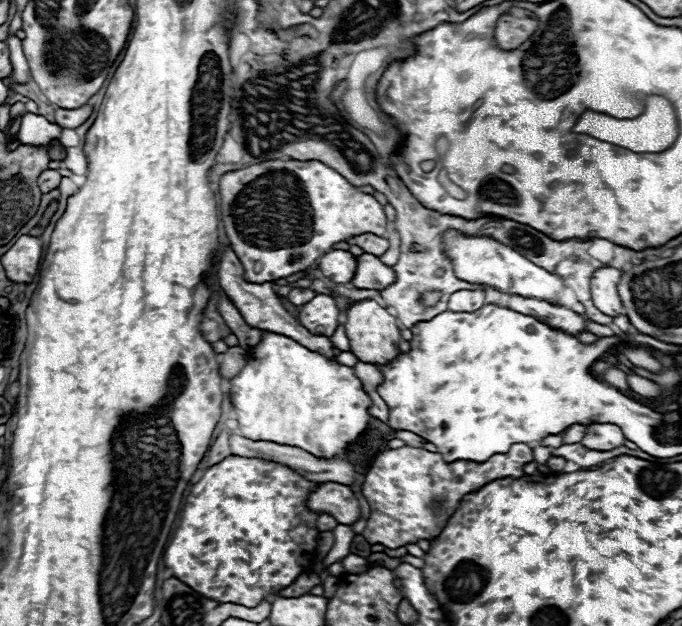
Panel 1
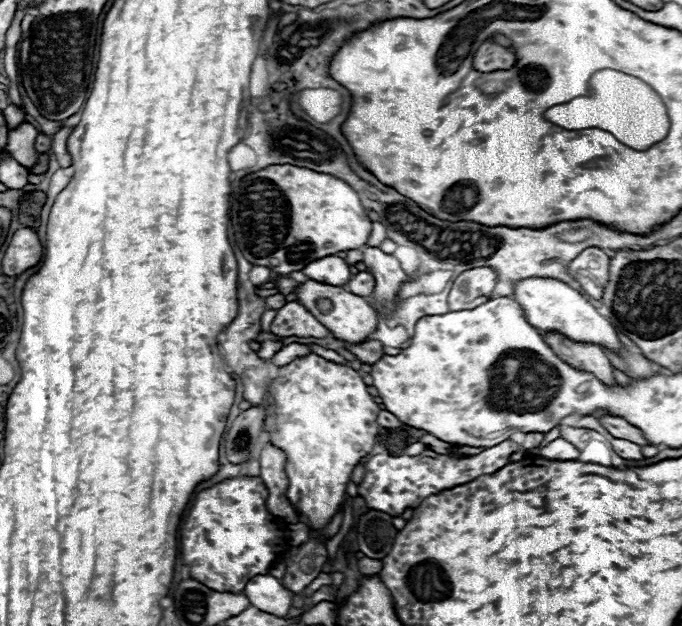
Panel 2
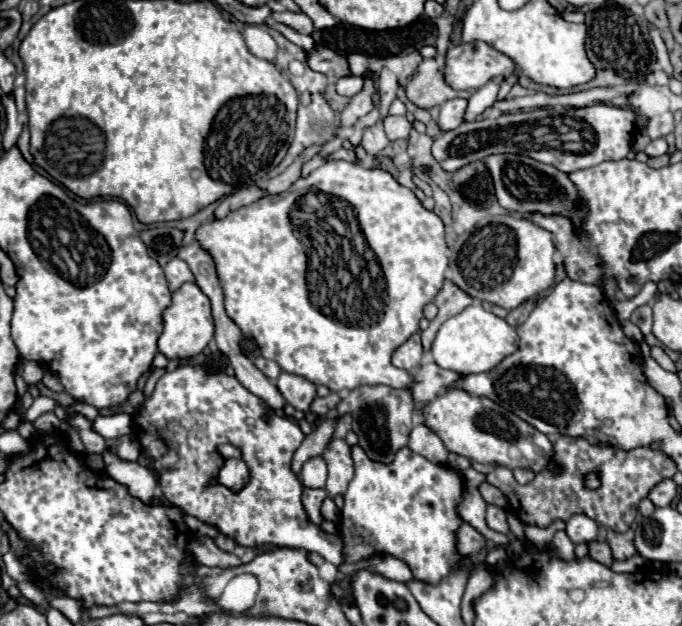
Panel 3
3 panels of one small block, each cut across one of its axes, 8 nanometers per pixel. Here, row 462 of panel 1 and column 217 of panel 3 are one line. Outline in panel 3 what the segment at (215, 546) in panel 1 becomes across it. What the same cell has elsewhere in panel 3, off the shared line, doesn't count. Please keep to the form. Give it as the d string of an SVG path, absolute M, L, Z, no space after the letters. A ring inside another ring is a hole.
M330 160L324 166L316 168L308 176L300 176L288 192L276 194L276 196L262 196L260 200L242 206L234 212L230 212L226 218L210 218L196 230L196 242L200 248L204 248L214 264L216 274L224 292L224 308L230 320L242 330L244 336L250 336L256 340L260 352L264 358L274 360L280 364L280 368L288 374L304 376L312 384L322 384L330 388L332 392L338 390L354 390L358 386L392 386L396 390L400 388L412 388L414 376L410 372L404 372L392 364L392 354L398 348L398 344L404 344L414 332L418 332L418 324L422 320L422 308L430 302L434 302L434 296L440 292L444 284L444 272L448 266L446 256L446 240L444 240L444 224L442 220L422 206L422 202L416 198L416 194L402 186L392 174L380 168L364 168L358 162L346 162L346 160Z

